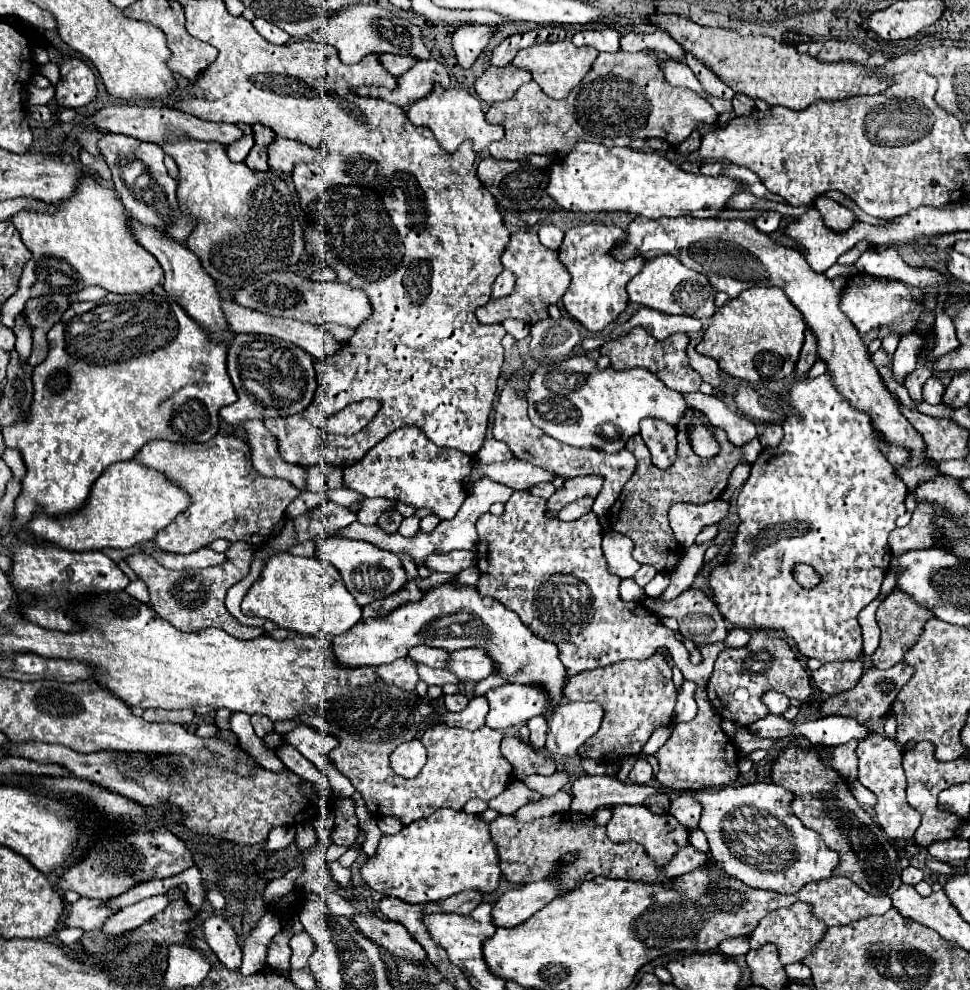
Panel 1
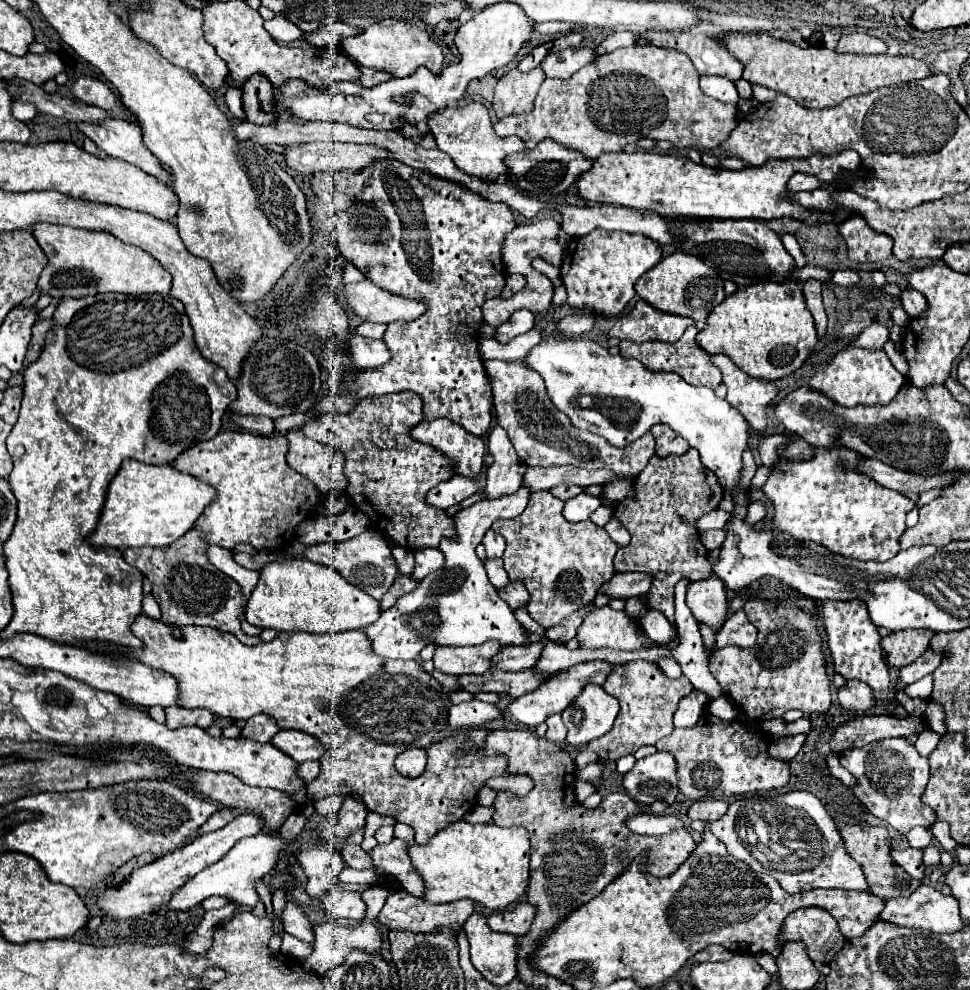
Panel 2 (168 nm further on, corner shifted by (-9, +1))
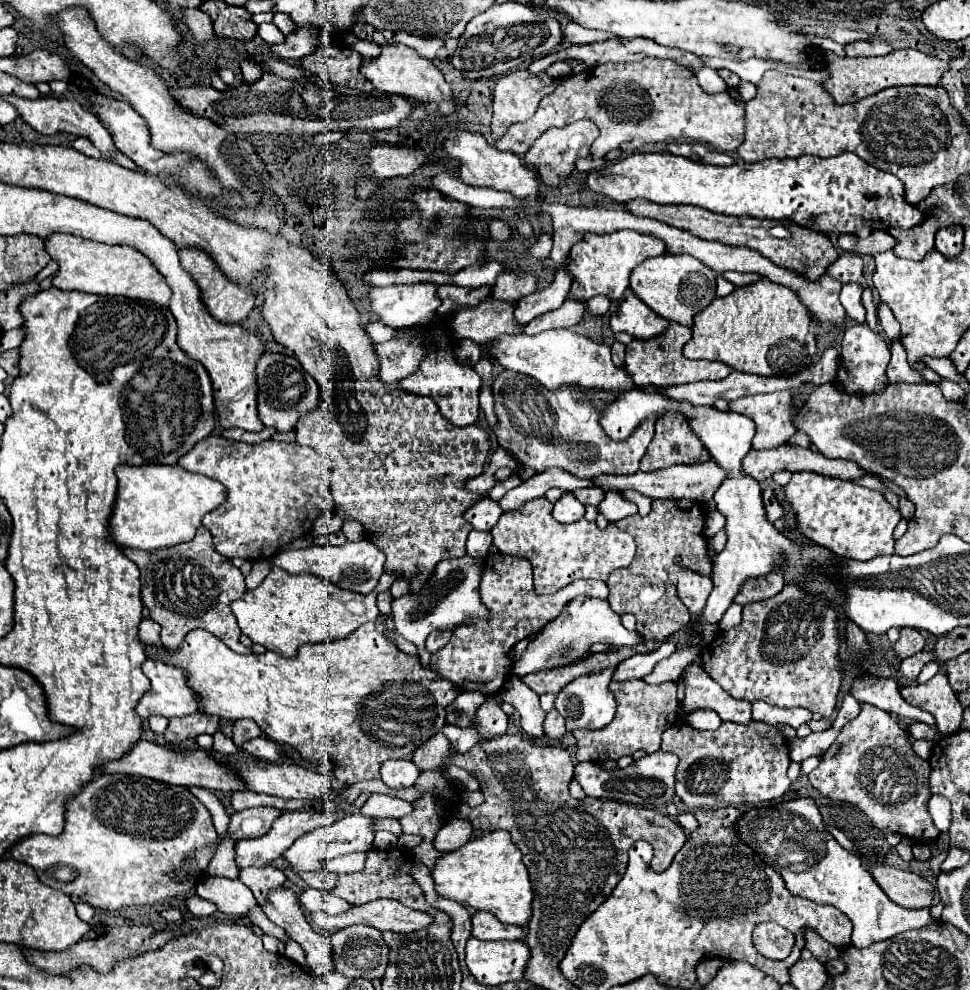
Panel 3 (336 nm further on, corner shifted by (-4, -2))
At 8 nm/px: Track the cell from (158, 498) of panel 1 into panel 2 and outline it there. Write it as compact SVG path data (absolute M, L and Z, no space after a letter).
M125 460L109 484L109 492L103 504L101 518L93 534L89 534L87 542L91 546L111 546L111 548L121 548L121 550L139 548L139 546L155 546L155 548L167 546L191 530L193 522L201 516L201 512L213 500L213 496L215 496L215 490L209 484L189 474L177 472L169 464L153 466L153 464L139 464L137 460Z

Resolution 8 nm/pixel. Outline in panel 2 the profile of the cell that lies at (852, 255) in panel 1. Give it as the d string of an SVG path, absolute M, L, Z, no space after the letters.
M859 216L839 224L839 234L847 242L847 256L855 262L877 262L893 256L893 242L885 234L877 234Z

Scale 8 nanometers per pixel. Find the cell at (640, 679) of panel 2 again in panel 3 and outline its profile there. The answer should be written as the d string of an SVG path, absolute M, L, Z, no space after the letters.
M640 679L630 681L612 681L610 689L618 701L616 717L610 725L598 731L578 729L572 733L578 745L578 761L600 761L600 759L620 759L624 755L632 755L638 749L646 753L654 753L660 749L662 733L676 725L678 715L678 699L676 699L676 683L660 683L648 685Z

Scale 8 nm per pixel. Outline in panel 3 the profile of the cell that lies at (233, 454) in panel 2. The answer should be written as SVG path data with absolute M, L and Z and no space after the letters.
M210 435L200 443L196 443L194 449L190 449L178 461L178 465L188 471L202 473L210 479L218 479L228 489L228 501L202 519L202 525L214 537L216 551L228 559L242 557L258 561L272 557L278 549L286 547L290 541L308 535L318 517L334 511L330 489L330 459L312 447L300 447L298 443L278 443L272 439L258 445L248 445Z

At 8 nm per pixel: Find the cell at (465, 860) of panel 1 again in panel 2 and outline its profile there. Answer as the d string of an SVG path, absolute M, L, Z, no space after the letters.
M457 820L447 828L439 830L427 844L411 842L409 858L413 868L425 882L425 896L421 900L431 904L447 904L461 898L471 898L481 902L489 910L503 910L509 904L517 902L529 884L529 834L523 828L501 828L491 824L469 824L465 820Z

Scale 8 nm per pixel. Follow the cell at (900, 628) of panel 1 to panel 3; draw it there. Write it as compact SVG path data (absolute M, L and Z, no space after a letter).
M900 629L900 639L894 643L894 653L898 659L912 657L924 649L924 637L916 629Z

